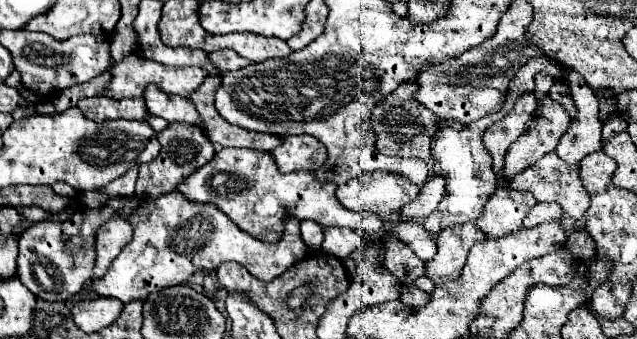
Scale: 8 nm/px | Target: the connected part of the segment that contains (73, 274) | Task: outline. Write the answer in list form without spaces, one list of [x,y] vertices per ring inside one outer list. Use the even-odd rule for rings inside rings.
[[[112,198],[110,202],[106,202],[106,206],[98,208],[98,210],[86,210],[80,208],[76,210],[76,214],[66,220],[66,222],[38,222],[32,224],[30,228],[26,228],[20,238],[18,238],[18,276],[20,282],[38,298],[44,300],[68,300],[70,296],[78,294],[86,282],[92,278],[92,270],[96,264],[96,232],[98,228],[108,222],[114,216],[122,216],[128,218],[136,208],[138,208],[138,198],[128,198],[128,200],[120,200],[120,198]],[[66,236],[84,236],[84,244],[86,250],[84,254],[72,256],[64,252],[64,240]]]

